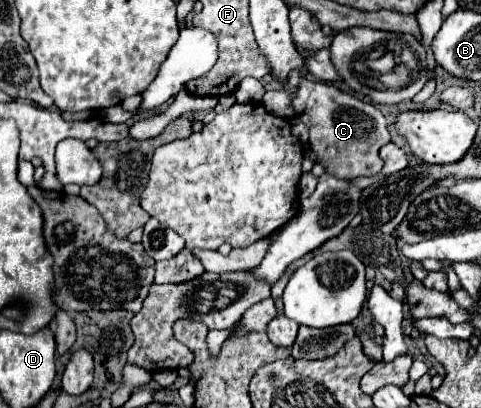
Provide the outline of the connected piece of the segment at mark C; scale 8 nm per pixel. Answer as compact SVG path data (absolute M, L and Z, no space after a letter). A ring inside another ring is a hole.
M300 78L296 94L292 94L292 108L308 126L310 150L328 174L350 180L356 176L374 176L382 170L378 150L390 140L390 132L384 114L374 104L346 94L334 84Z

